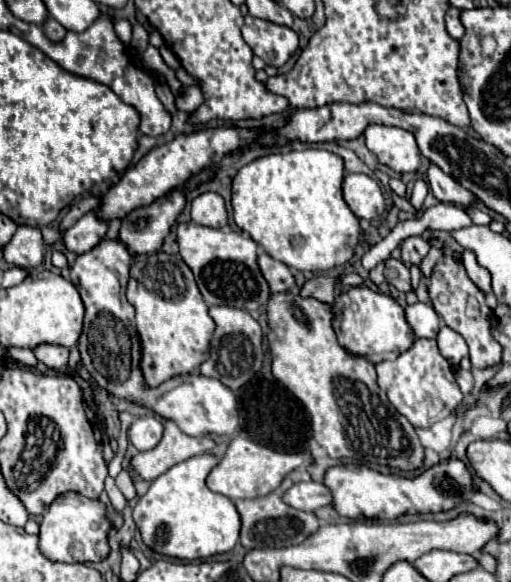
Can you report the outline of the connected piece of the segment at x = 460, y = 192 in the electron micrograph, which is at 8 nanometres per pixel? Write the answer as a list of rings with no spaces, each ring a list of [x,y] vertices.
[[[430,165],[430,169],[426,171],[428,175],[428,183],[430,183],[430,191],[434,193],[434,197],[442,203],[454,203],[460,206],[473,206],[476,197],[466,191],[456,179],[452,179],[450,175],[446,175],[440,167]]]

